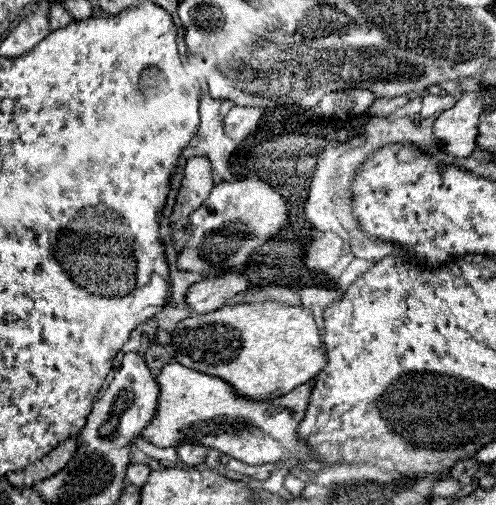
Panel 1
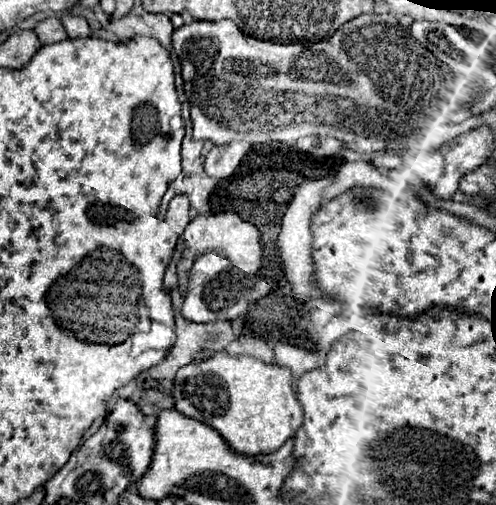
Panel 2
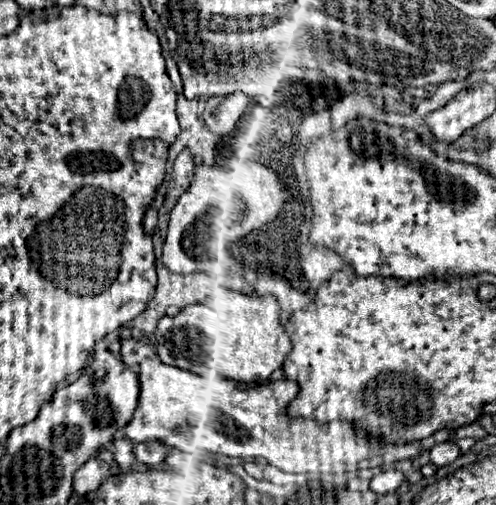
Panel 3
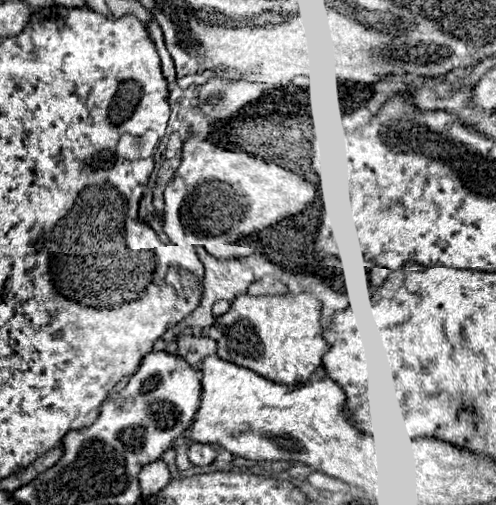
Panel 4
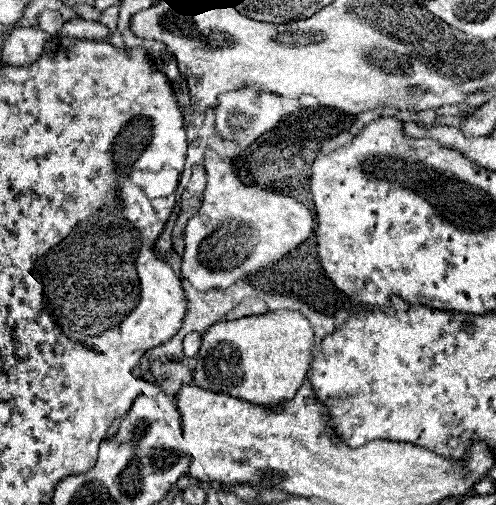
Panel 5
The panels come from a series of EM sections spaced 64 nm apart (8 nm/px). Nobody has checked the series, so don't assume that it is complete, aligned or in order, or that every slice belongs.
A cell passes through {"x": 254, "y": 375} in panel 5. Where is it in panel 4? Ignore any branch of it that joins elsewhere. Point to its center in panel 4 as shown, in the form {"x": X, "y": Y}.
{"x": 282, "y": 340}

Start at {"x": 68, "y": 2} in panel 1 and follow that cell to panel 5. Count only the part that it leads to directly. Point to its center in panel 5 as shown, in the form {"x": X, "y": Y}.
{"x": 81, "y": 30}

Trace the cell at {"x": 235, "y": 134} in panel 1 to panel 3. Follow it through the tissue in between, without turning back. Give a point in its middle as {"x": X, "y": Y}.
{"x": 221, "y": 114}

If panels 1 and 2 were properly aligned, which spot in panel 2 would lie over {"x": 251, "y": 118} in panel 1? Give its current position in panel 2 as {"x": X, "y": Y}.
{"x": 229, "y": 157}

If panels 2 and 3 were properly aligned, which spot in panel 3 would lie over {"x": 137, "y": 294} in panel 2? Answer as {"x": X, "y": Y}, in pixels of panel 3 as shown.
{"x": 119, "y": 239}

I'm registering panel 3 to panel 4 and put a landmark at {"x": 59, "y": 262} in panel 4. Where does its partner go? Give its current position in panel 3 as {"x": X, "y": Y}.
{"x": 33, "y": 244}

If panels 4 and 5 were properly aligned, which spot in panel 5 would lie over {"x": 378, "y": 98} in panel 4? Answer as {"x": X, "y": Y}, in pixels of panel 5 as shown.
{"x": 359, "y": 128}

